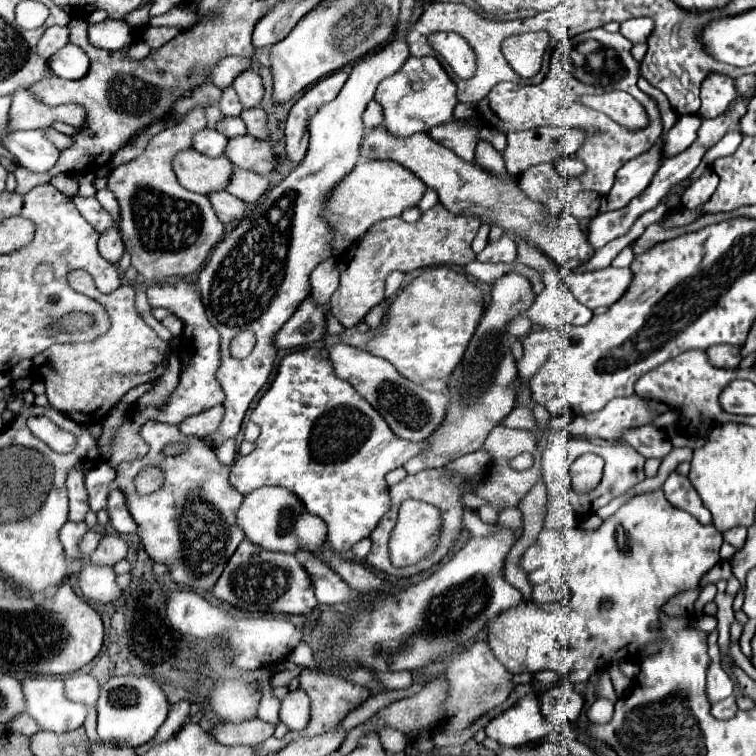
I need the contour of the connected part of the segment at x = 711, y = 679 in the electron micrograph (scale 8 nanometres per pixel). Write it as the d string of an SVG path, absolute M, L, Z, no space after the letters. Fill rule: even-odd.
M712 631L708 633L708 657L710 657L710 667L706 671L706 697L712 703L722 701L732 695L732 681L728 675L722 671L720 665L720 653L718 653L718 633Z

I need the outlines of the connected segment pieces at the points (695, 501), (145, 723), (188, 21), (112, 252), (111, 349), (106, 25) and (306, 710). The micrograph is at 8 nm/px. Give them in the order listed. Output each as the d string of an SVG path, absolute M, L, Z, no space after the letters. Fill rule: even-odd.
M672 471L662 489L666 491L666 499L672 505L692 513L702 525L710 525L712 523L712 513L702 505L696 489L692 487L692 483L688 481L686 475L680 475L680 473Z
M122 675L108 679L100 689L98 699L98 735L106 743L116 745L128 745L132 749L148 743L160 725L168 717L168 701L160 685L152 681L150 677L138 677L138 675Z
M180 5L180 7L172 7L168 13L160 15L160 17L152 17L150 25L172 25L178 29L188 29L190 25L194 25L196 21L196 13L192 13L192 9L188 9L188 5Z
M116 227L108 229L106 233L102 233L98 249L100 249L100 255L104 259L108 259L112 265L116 265L122 259L122 255L124 255L124 243L122 243L122 237L116 231Z
M84 269L68 273L68 283L74 291L104 305L110 317L110 329L92 343L52 345L48 351L44 351L46 363L42 363L39 376L44 379L46 397L54 409L80 425L94 425L100 423L132 387L156 381L160 375L164 375L170 345L164 343L138 315L134 307L134 285L122 285L114 293L104 295L96 289L92 277L84 273Z
M106 19L102 23L90 25L88 37L90 37L90 43L100 47L100 49L118 51L118 49L130 47L132 43L136 43L138 33L132 31L130 27L124 27L124 21Z
M298 687L280 701L280 721L284 721L284 725L290 731L302 731L308 725L308 719L310 719L310 699Z

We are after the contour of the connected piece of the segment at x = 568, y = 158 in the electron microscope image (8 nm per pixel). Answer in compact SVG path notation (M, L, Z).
M564 155L564 157L558 157L556 167L558 167L558 173L560 173L562 177L566 177L566 179L578 177L578 175L582 175L582 173L586 171L586 165L584 165L580 159L576 159L574 155Z

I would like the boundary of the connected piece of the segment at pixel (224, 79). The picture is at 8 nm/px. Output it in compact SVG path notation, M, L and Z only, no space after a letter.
M226 57L212 71L212 83L220 89L226 89L228 85L234 83L234 79L240 73L244 73L248 69L252 69L252 63L248 59L244 59L244 57Z

